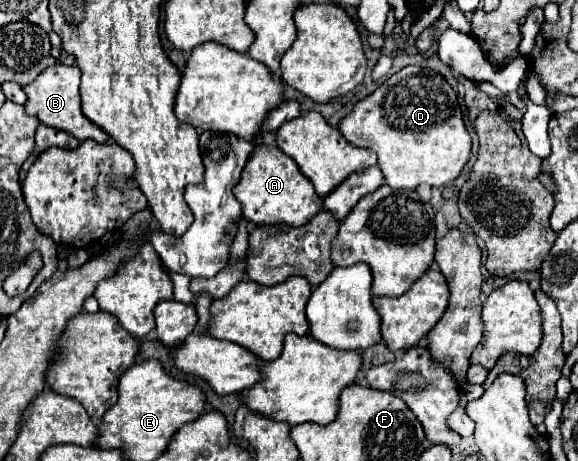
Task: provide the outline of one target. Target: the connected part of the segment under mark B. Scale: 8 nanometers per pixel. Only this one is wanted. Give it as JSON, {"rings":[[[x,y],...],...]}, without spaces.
{"rings":[[[62,63],[52,65],[50,69],[46,69],[38,79],[34,79],[30,85],[24,87],[28,101],[26,101],[26,113],[38,117],[44,125],[50,127],[58,127],[70,135],[74,135],[78,141],[86,141],[86,139],[94,139],[96,143],[106,143],[110,141],[110,137],[104,133],[104,129],[100,129],[98,125],[94,125],[80,109],[80,69],[76,65],[68,67]]]}

